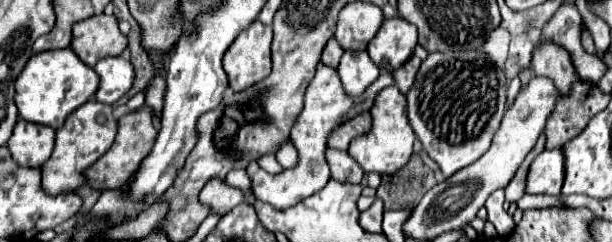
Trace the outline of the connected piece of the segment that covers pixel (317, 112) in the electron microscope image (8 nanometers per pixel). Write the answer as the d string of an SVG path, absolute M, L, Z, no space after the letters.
M319 62L317 66L317 74L311 80L307 94L305 94L305 108L301 112L301 116L297 118L293 130L291 130L291 142L299 152L299 166L291 168L291 170L283 170L281 174L273 176L269 172L265 172L263 168L259 168L257 162L251 162L247 166L247 176L251 178L251 188L253 188L253 196L265 204L271 204L273 208L289 208L295 206L297 202L301 202L303 198L311 196L313 192L321 190L329 180L329 166L325 160L325 150L327 150L327 136L333 128L337 128L339 124L343 124L345 120L353 118L355 114L369 110L373 106L373 100L377 96L379 90L383 90L385 86L393 84L393 76L387 72L381 72L379 78L361 94L365 98L359 96L347 96L347 92L343 90L343 84L339 80L339 74L335 68L329 68L325 64Z

